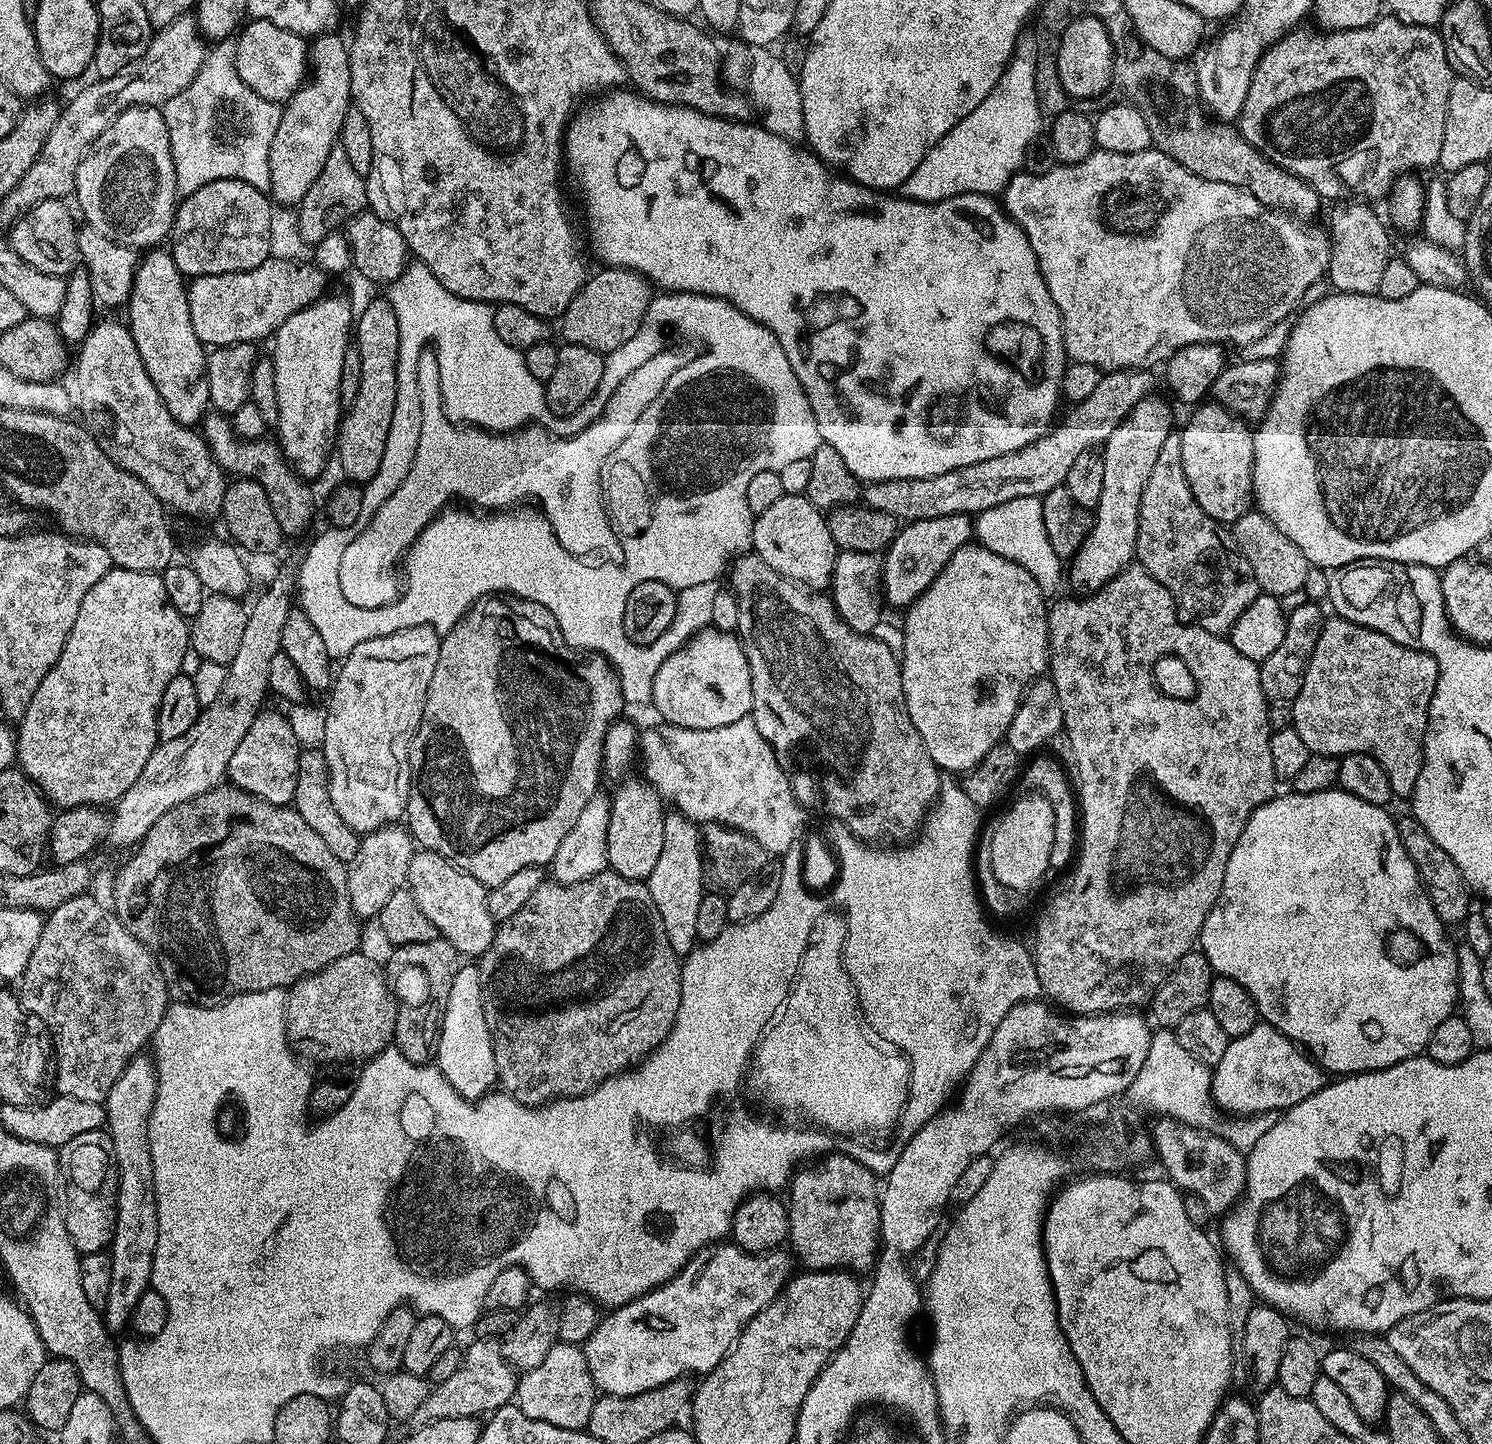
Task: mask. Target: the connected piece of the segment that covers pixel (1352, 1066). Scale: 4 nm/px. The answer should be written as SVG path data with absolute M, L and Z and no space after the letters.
M1339 786L1314 794L1292 792L1287 795L1273 796L1262 806L1258 806L1254 814L1250 814L1226 862L1226 878L1222 882L1220 897L1200 931L1199 951L1204 953L1217 977L1238 982L1247 990L1263 1023L1281 1032L1305 1053L1311 1054L1325 1073L1336 1072L1332 1074L1341 1077L1358 1072L1377 1072L1412 1056L1421 1055L1427 1049L1434 1030L1438 1030L1438 1026L1442 1026L1442 1022L1446 1022L1457 1011L1460 964L1456 961L1455 950L1448 945L1448 936L1444 933L1447 932L1446 926L1438 918L1427 892L1424 891L1414 862L1410 862L1406 854L1397 821L1388 817L1387 807L1362 802L1362 798L1354 798L1354 794L1345 792Z

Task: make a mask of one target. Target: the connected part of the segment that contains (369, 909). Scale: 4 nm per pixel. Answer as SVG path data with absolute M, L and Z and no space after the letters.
M385 826L367 833L360 841L355 860L351 861L348 873L348 897L352 911L357 917L379 917L382 906L408 879L408 867L414 855L414 840L403 827Z

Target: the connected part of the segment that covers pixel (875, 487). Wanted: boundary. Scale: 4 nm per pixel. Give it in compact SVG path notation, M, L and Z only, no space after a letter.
M1121 370L1104 372L1090 398L1079 401L1064 424L1041 434L1017 452L1002 454L986 462L962 466L946 474L921 480L878 480L863 489L862 500L867 507L895 516L897 521L933 520L954 514L981 514L993 505L1009 499L1027 496L1043 497L1050 490L1061 487L1068 479L1068 467L1078 454L1100 446L1126 419L1152 388L1152 375L1148 370Z

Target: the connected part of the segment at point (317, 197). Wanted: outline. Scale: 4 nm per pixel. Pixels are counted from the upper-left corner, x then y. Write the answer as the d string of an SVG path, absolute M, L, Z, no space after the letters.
M339 146L332 148L330 156L326 158L326 166L322 166L322 174L314 178L314 186L306 190L306 198L298 205L300 236L308 246L322 242L328 235L347 225L353 217L359 216L368 208L364 182L365 177L362 173L354 170L354 166L350 166L350 157L346 154L346 150L342 150Z

